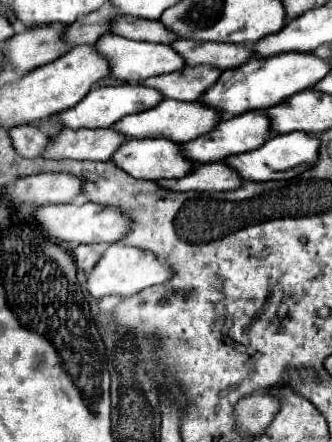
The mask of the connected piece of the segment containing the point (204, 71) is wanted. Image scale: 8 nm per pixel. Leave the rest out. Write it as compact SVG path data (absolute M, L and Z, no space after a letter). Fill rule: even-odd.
M185 66L185 70L177 70L177 74L161 74L157 78L149 78L141 84L157 86L165 98L173 100L201 100L205 90L209 90L221 76L219 68L213 66Z

